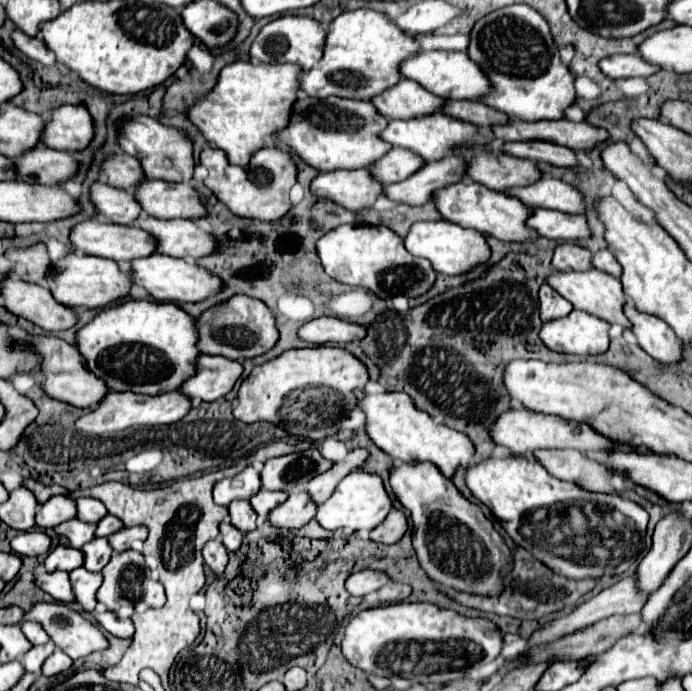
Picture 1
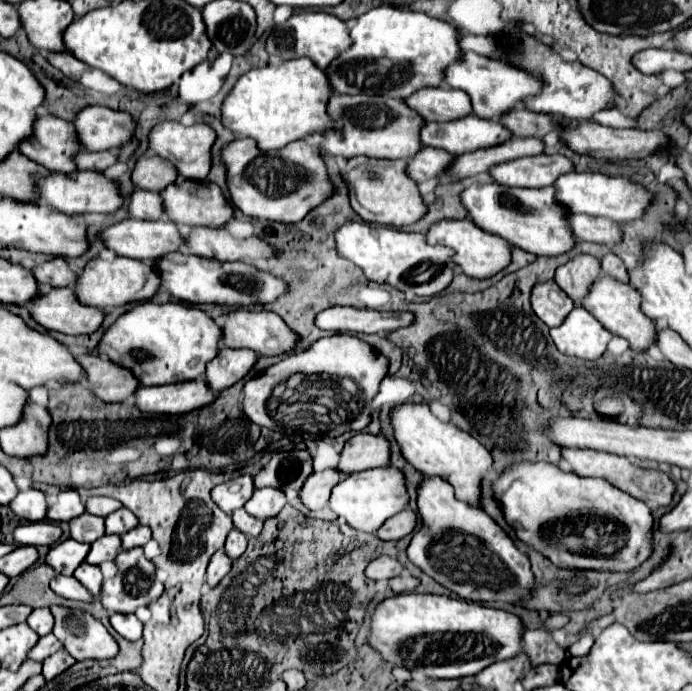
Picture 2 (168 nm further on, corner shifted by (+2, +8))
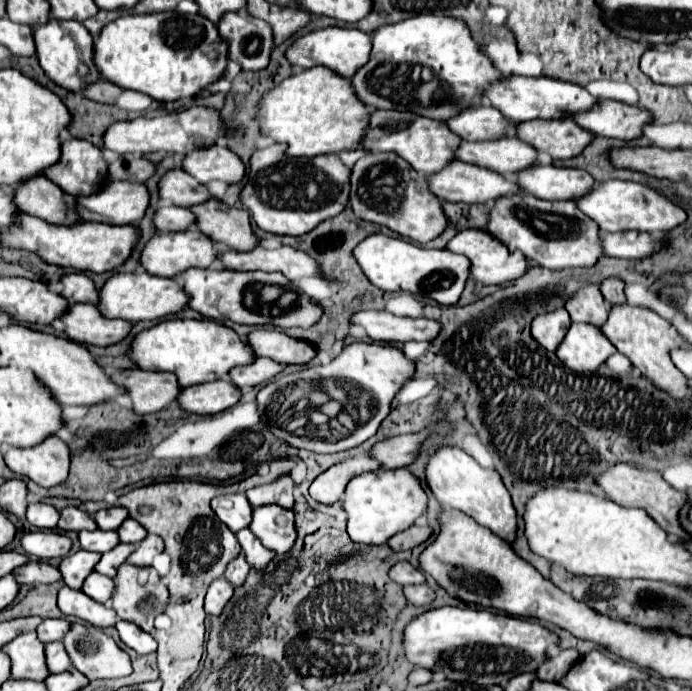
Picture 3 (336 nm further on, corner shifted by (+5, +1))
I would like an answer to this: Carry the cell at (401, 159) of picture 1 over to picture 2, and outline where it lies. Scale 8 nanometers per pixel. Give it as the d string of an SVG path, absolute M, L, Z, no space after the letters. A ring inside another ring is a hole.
M424 145L408 161L406 175L410 179L414 179L416 183L422 183L422 181L428 181L428 179L436 179L436 175L440 175L440 171L444 171L444 167L448 167L450 161L452 161L452 155L448 155L446 151L440 151L440 149Z

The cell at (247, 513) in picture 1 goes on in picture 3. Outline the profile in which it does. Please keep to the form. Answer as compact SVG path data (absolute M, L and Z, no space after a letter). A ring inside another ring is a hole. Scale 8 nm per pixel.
M249 528L237 532L237 540L239 540L241 548L243 548L245 560L247 560L249 566L255 568L257 572L263 572L263 570L267 568L267 564L275 558L275 554L273 554L271 550L265 550L265 548L261 546L261 542L257 542L255 534L253 534Z

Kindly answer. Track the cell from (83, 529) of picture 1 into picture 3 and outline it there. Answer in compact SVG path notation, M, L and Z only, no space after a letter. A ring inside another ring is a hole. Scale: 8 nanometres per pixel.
M83 530L79 532L79 542L83 550L91 550L91 552L99 552L105 554L109 550L113 550L119 544L119 534L117 532L105 532L105 530Z

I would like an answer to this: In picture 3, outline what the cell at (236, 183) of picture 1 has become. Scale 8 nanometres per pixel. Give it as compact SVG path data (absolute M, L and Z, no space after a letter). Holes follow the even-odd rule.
M273 144L251 156L249 180L241 192L241 202L265 232L301 236L311 232L323 220L335 218L343 212L349 202L351 170L339 160L339 156L289 158L285 148L285 144Z

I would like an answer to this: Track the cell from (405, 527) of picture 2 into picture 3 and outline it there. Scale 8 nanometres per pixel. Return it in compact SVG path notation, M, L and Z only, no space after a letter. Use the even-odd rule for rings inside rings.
M411 526L409 530L403 530L399 534L395 534L393 538L389 538L389 546L399 552L399 550L411 550L419 544L423 544L429 536L433 534L433 528L429 526Z

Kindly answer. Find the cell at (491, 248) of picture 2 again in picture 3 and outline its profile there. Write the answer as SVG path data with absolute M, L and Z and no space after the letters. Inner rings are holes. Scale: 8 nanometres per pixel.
M463 230L457 234L447 248L451 252L459 252L471 260L471 276L481 284L503 284L521 278L529 270L529 262L521 252L509 252L505 244L501 244L495 236L491 236L487 230Z

